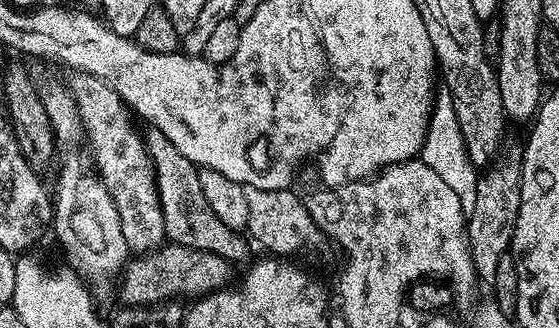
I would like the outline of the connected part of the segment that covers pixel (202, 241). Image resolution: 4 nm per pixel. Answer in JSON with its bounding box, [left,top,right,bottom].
[143,129,251,264]

